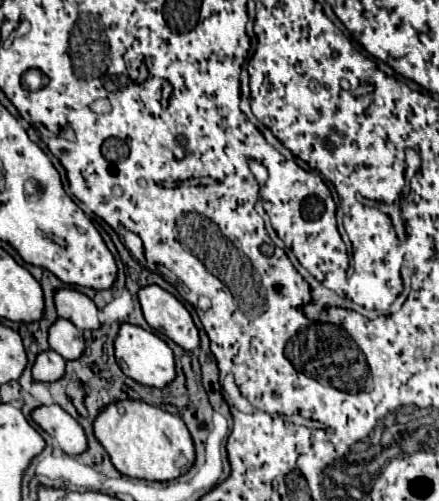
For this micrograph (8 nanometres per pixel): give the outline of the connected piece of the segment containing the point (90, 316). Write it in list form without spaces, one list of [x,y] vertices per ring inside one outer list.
[[[73,288],[55,290],[55,308],[57,314],[69,322],[73,322],[79,330],[99,328],[97,306],[85,294],[75,292]]]

